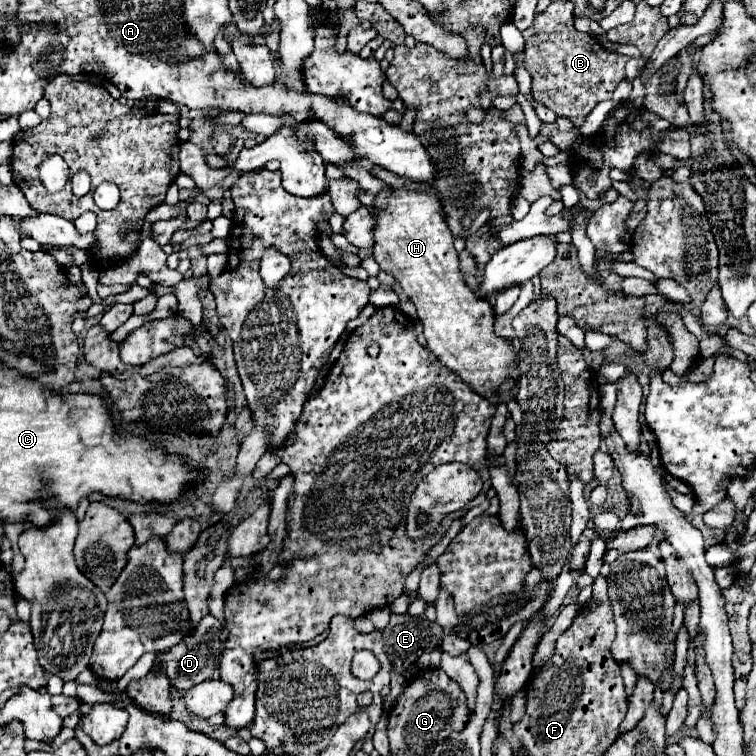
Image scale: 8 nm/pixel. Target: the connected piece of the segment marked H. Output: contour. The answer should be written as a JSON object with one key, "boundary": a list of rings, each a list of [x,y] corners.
{"boundary":[[[387,188],[379,192],[371,210],[377,212],[375,228],[373,228],[373,256],[377,264],[389,272],[403,292],[413,300],[417,306],[419,320],[423,324],[423,334],[427,338],[429,350],[439,356],[439,362],[459,374],[479,396],[491,398],[497,394],[497,388],[509,380],[509,374],[515,370],[515,354],[513,346],[505,340],[495,336],[493,322],[495,314],[485,298],[479,298],[463,280],[459,270],[459,258],[453,248],[453,236],[447,228],[447,222],[441,214],[441,204],[435,196],[427,194],[425,190],[409,190],[409,188]]]}

